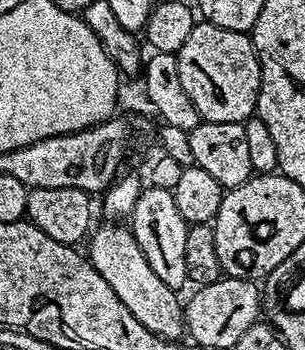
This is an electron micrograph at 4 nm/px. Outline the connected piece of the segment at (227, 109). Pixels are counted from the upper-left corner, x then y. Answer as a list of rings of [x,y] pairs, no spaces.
[[[206,21],[195,23],[184,46],[177,52],[180,86],[192,98],[199,117],[205,123],[240,124],[255,115],[262,85],[262,71],[254,41],[245,32],[226,31]]]

